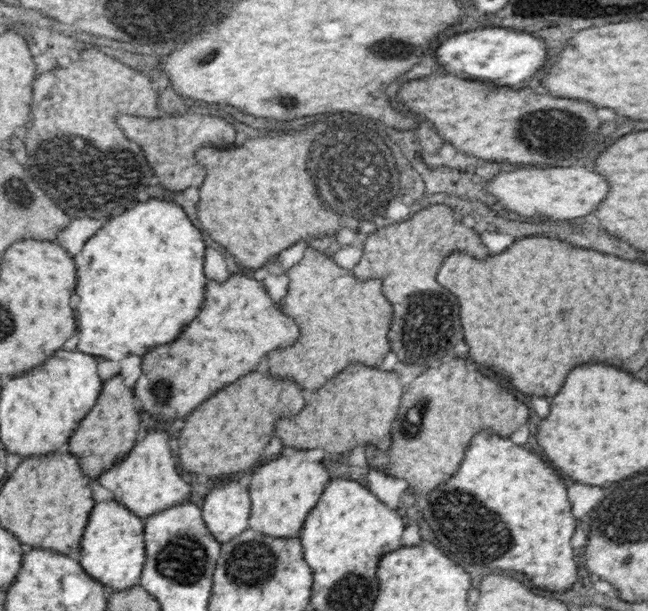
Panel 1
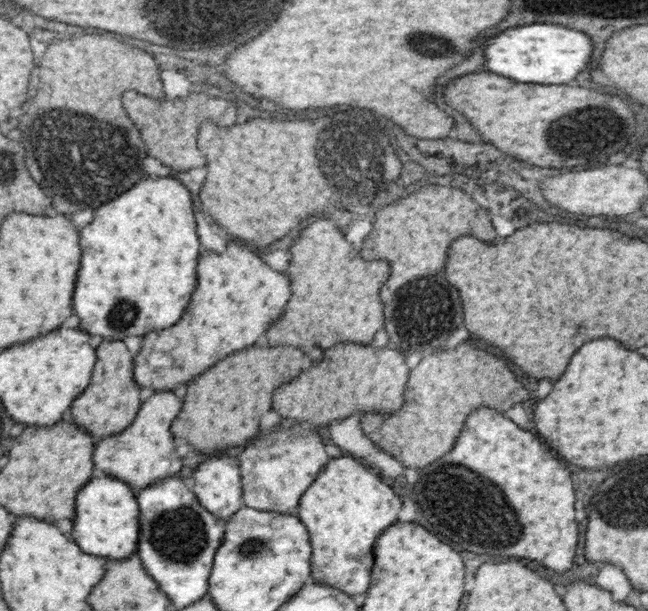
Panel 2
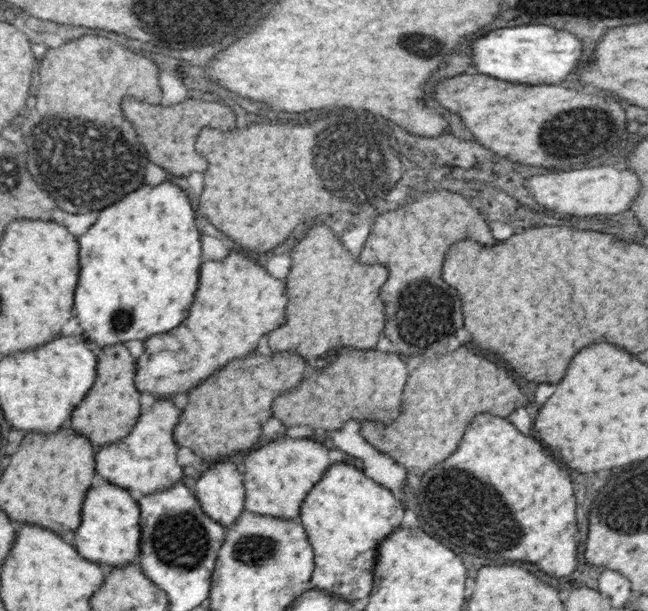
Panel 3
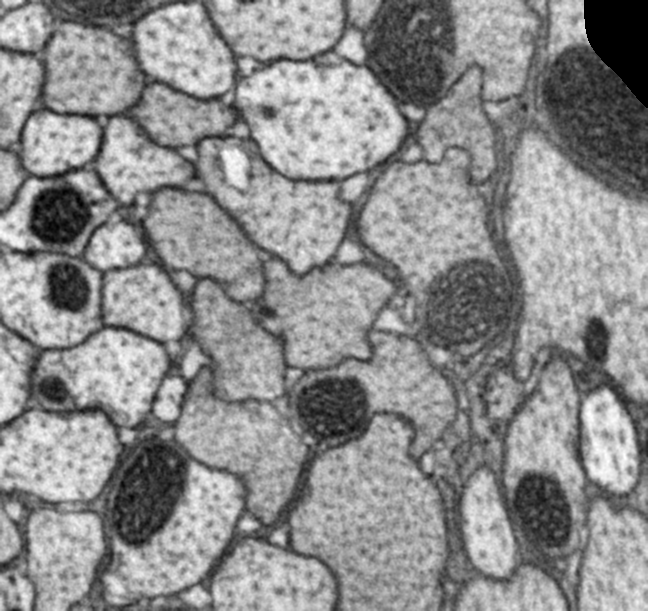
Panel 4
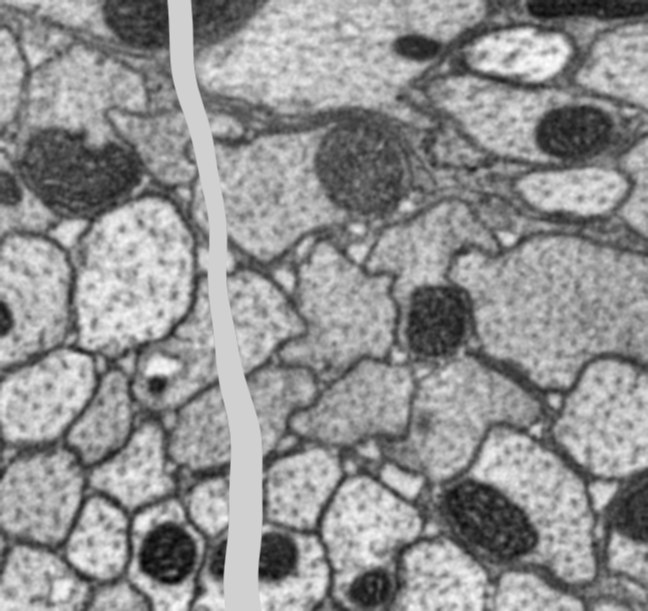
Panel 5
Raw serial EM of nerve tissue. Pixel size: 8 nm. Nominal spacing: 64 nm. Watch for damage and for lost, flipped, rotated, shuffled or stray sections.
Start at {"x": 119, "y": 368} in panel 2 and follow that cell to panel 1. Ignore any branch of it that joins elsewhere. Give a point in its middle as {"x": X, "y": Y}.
{"x": 99, "y": 452}

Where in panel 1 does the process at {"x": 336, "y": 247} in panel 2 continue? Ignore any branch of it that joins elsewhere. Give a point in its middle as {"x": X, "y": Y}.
{"x": 345, "y": 322}

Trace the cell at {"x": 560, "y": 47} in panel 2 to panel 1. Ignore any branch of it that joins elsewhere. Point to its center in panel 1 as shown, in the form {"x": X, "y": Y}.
{"x": 503, "y": 57}

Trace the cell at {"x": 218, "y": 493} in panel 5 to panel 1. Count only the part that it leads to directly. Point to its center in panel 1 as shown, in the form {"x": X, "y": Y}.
{"x": 227, "y": 510}

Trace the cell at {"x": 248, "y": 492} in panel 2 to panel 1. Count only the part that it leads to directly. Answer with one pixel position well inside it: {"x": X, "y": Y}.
{"x": 285, "y": 491}

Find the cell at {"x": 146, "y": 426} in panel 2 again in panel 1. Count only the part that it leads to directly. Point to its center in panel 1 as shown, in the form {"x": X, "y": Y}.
{"x": 149, "y": 482}

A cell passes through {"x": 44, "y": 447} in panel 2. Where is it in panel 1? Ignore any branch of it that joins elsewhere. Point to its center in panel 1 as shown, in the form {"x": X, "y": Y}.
{"x": 49, "y": 504}

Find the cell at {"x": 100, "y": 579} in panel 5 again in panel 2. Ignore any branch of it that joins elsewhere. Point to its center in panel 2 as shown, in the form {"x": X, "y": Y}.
{"x": 109, "y": 512}

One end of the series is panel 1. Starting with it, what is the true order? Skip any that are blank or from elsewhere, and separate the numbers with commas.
1, 5, 4, 3, 2

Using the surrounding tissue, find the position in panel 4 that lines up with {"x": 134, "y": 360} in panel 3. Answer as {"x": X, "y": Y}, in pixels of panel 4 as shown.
{"x": 232, "y": 130}

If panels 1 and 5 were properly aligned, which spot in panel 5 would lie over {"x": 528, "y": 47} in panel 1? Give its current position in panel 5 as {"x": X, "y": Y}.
{"x": 544, "y": 46}

